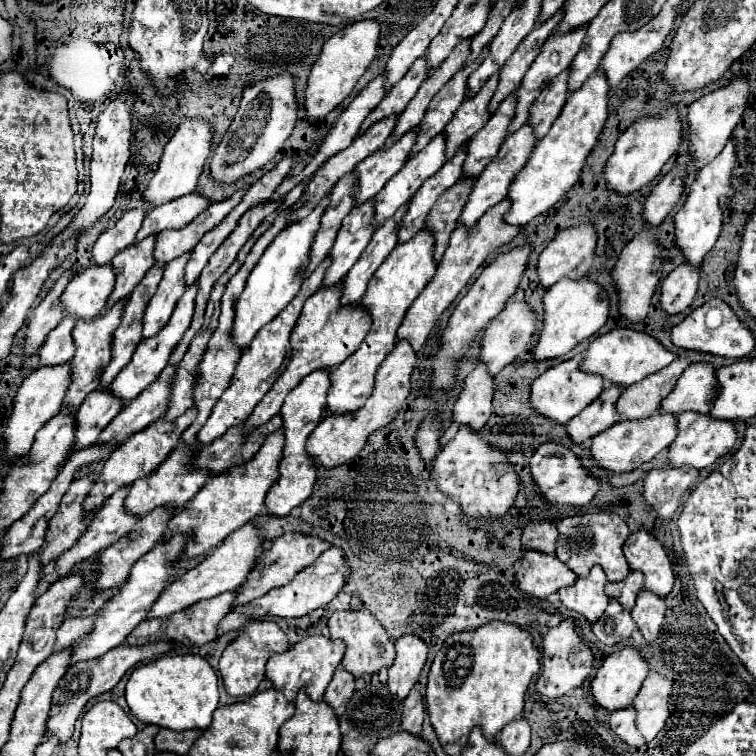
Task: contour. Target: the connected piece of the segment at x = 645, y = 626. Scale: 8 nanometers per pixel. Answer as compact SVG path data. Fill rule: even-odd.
M640 591L636 607L632 611L632 619L636 621L646 645L650 645L658 637L664 613L666 613L664 599L656 599L654 595L648 595L648 591Z

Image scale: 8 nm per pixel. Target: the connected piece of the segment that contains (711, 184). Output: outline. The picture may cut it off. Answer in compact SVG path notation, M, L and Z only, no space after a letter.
M730 141L720 155L716 155L704 169L698 171L696 181L688 189L686 201L682 209L674 215L674 243L684 255L686 263L692 267L698 267L704 259L704 255L714 247L720 229L722 229L722 211L726 209L726 203L732 197L732 187L730 187L730 175L736 163L736 145Z

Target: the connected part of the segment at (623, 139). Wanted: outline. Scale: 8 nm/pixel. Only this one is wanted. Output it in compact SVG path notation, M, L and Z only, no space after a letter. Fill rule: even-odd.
M666 105L666 109L658 117L646 117L636 121L624 131L614 147L614 153L604 165L604 181L606 187L618 195L632 195L640 191L644 185L654 181L662 169L662 165L676 153L680 145L680 119L674 105Z

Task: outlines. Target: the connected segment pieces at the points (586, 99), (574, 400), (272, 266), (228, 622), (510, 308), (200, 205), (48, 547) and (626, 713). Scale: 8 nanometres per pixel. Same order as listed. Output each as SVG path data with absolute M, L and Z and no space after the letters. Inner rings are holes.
M594 73L588 77L586 85L578 91L574 91L566 105L562 107L560 115L552 123L552 129L544 139L540 139L528 157L528 163L520 173L514 177L508 199L510 199L510 211L504 215L504 221L510 225L526 225L534 217L548 211L558 199L564 197L566 191L572 189L572 185L580 179L582 165L592 151L592 147L598 141L600 131L606 123L606 105L608 105L608 83L604 73Z
M578 355L570 361L558 363L558 365L550 367L548 371L544 371L538 379L534 379L532 389L530 389L530 407L538 415L546 417L552 423L566 425L572 417L582 413L600 395L600 391L604 389L604 383L600 383L600 379L596 379L596 375L584 375L578 369L580 359L582 359L582 355Z
M324 197L324 201L318 207L314 207L314 211L306 219L296 223L296 227L288 227L288 231L280 231L280 235L272 241L272 245L260 257L258 265L252 269L246 281L246 289L236 301L236 317L230 331L232 343L238 349L244 351L252 343L256 333L266 323L270 323L300 291L302 273L304 273L304 267L308 265L308 247L312 245L312 235L316 233L316 227L320 227L320 215L324 213L326 205L328 205L328 197Z
M330 547L312 565L308 565L300 573L296 573L296 577L288 585L272 589L264 597L254 599L254 601L250 601L246 605L240 605L234 611L230 611L226 615L226 619L220 621L216 633L220 637L220 635L224 635L232 629L240 629L248 621L262 619L266 615L270 615L270 617L302 617L302 615L308 615L310 611L328 605L340 593L342 585L346 583L346 575L348 575L348 567L346 567L346 559L344 559L342 551L336 549L336 547Z
M510 299L506 303L504 311L500 311L500 315L496 315L496 319L492 319L492 323L488 323L488 327L484 329L478 361L488 367L490 375L496 375L500 369L504 369L520 353L524 353L528 349L528 345L534 337L534 331L536 331L536 313L528 307L528 303L516 303Z
M184 195L184 199L174 199L164 207L154 207L144 217L142 229L136 235L136 243L150 235L158 235L164 229L182 229L186 227L196 215L200 215L210 203L202 195Z
M92 473L90 477L84 477L84 479L72 481L68 493L60 501L58 511L48 521L44 547L38 549L42 569L50 561L58 559L64 551L68 551L76 543L76 539L84 533L86 521L90 521L90 519L82 515L82 501L84 501L84 495L92 489L94 477L96 477L96 473Z
M620 709L620 711L612 711L608 725L610 729L630 747L642 747L644 739L640 739L640 733L636 731L636 719L634 719L636 711L630 709Z

